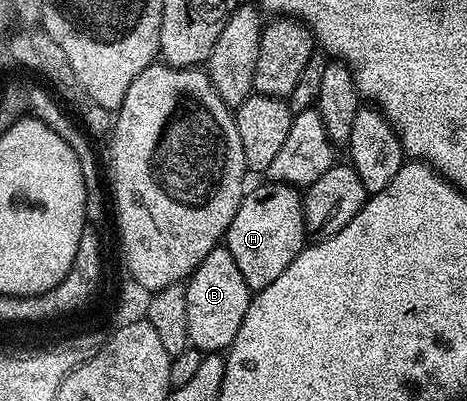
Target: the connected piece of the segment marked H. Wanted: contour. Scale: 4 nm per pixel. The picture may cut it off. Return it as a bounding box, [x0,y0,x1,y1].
[225,183,308,291]

